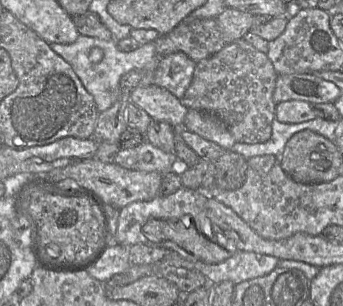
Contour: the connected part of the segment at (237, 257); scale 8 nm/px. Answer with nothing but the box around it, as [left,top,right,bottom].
[163,251,278,285]

